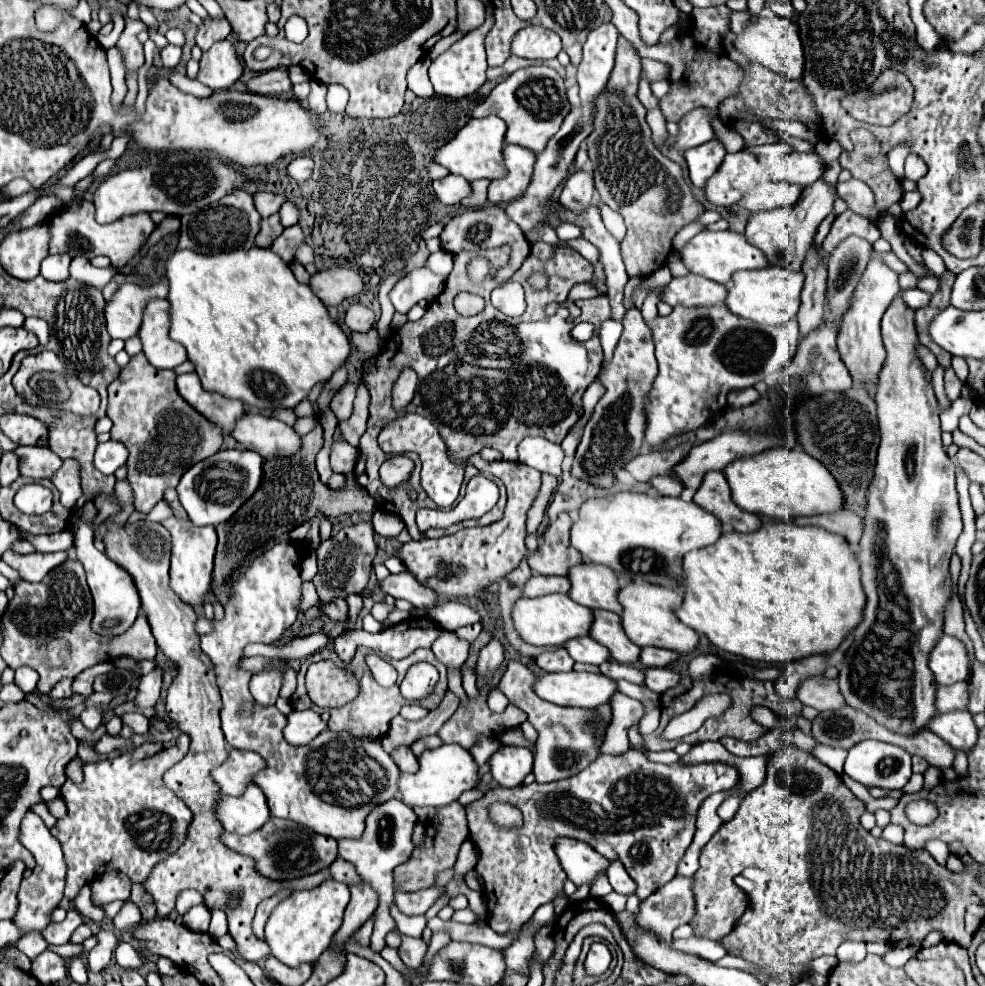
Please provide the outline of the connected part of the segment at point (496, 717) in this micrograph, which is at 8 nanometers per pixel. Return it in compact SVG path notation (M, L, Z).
M485 684L479 689L476 699L468 698L466 704L460 703L457 712L443 724L443 728L437 732L445 744L453 742L451 738L465 740L465 748L471 748L479 734L497 736L499 732L507 728L519 726L527 716L523 710L509 704L503 714L495 714L487 708L487 696L491 688Z

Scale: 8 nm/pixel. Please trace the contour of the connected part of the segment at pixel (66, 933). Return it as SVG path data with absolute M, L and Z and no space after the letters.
M69 910L67 912L67 918L59 924L49 924L45 930L43 930L43 938L47 940L47 944L67 944L71 934L75 932L75 928L83 924L83 918L77 910Z

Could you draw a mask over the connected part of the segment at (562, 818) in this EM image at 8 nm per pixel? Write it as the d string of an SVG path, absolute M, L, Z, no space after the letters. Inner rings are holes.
M627 750L623 756L599 756L597 766L595 762L589 764L579 774L557 780L551 784L529 784L529 786L515 786L515 788L491 788L483 794L483 798L475 800L467 808L469 832L471 842L477 846L477 866L475 870L485 880L485 898L487 898L487 922L497 934L505 934L509 930L521 928L533 912L551 902L561 890L563 880L567 878L561 867L559 858L554 851L557 836L579 838L595 848L599 848L599 840L605 840L613 846L617 858L623 862L625 870L637 884L637 896L651 896L659 886L667 884L671 878L677 876L677 866L689 848L693 834L695 834L695 814L701 802L715 794L731 790L739 780L739 774L733 766L709 762L709 764L653 764L649 762L643 752ZM493 802L507 802L517 806L523 814L523 826L519 828L503 828L497 826L489 816L487 810Z

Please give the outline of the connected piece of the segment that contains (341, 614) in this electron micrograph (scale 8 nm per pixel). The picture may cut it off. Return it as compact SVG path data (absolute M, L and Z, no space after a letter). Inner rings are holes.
M333 598L327 604L319 604L319 608L333 620L333 622L341 622L347 618L347 602L343 598Z

